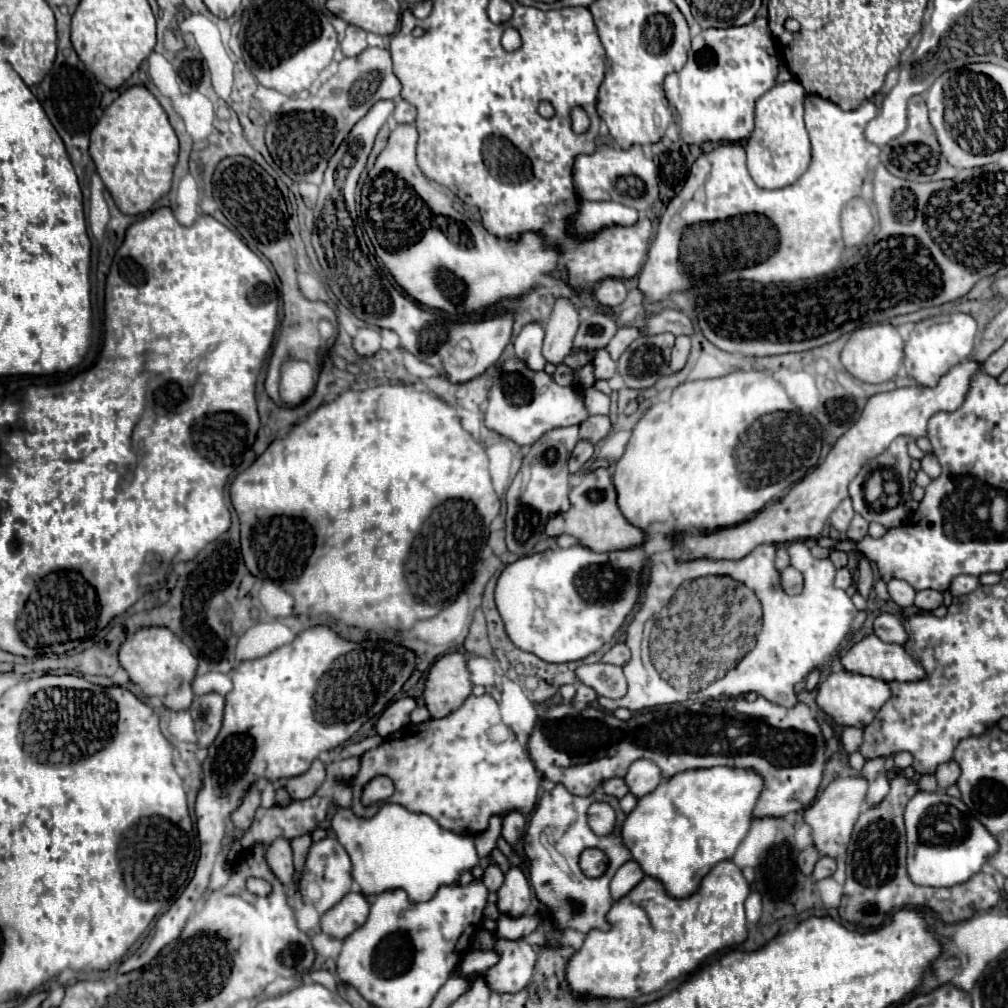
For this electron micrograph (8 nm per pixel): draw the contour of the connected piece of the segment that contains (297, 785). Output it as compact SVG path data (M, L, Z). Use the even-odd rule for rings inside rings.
M314 760L310 770L304 774L304 776L296 776L296 778L290 778L288 780L288 794L292 800L304 800L304 798L310 798L318 788L320 784L324 782L324 776L326 776L326 770L324 770L324 764L320 760Z

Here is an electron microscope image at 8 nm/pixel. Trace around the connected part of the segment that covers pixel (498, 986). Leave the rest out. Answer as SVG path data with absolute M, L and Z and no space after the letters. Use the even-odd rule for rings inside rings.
M496 938L494 952L498 956L498 962L480 974L490 990L498 994L516 994L524 990L534 974L538 948L526 938Z

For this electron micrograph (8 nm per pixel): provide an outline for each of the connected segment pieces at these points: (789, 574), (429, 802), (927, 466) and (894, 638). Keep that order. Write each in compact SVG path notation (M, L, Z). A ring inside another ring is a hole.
M788 566L784 572L782 572L782 590L786 594L800 594L802 592L802 574Z
M470 694L458 710L444 718L406 724L384 738L378 748L362 754L362 766L348 782L354 792L352 810L358 816L370 814L370 806L362 806L360 794L368 780L382 774L396 786L390 802L404 806L408 812L428 814L454 834L476 836L488 828L492 816L506 816L514 810L528 816L538 798L540 776L528 752L524 756L524 746L516 740L514 732L502 734L500 728L498 702L490 694ZM490 728L494 728L492 740L488 734Z
M926 454L926 456L920 460L920 464L922 464L922 470L924 470L930 478L940 476L940 464L938 464L938 460L936 460L934 454Z
M880 614L874 620L874 634L884 642L896 642L896 644L908 642L904 620L902 616L894 616L894 614Z

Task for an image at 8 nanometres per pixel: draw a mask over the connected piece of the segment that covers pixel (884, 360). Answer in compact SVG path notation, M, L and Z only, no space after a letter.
M874 324L858 328L850 334L844 350L842 350L842 366L858 380L868 384L888 382L898 374L898 368L904 360L904 340L900 338L898 330L892 324Z

